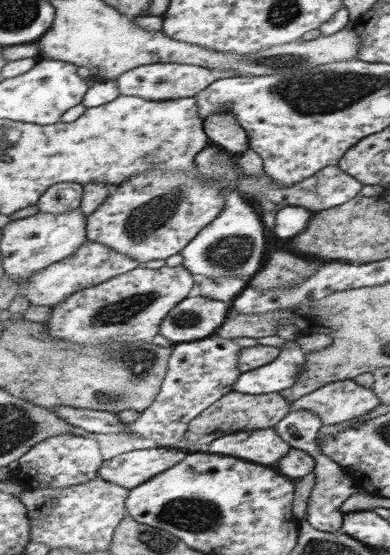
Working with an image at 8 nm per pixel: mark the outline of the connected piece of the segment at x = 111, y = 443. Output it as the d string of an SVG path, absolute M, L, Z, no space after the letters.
M208 336L206 339L196 339L190 343L175 343L169 362L167 363L167 372L164 376L162 387L159 394L156 396L155 402L147 407L147 410L140 412L140 416L136 421L125 424L125 430L119 433L89 433L82 430L82 434L74 434L92 437L98 443L98 452L103 461L111 460L121 453L126 453L132 450L141 450L156 447L168 448L188 448L190 446L182 446L178 444L178 440L183 438L184 431L187 429L187 424L197 415L202 412L207 406L210 406L215 400L231 391L230 386L240 374L237 369L237 354L241 352L241 348L231 341L231 338L222 338L221 336Z

